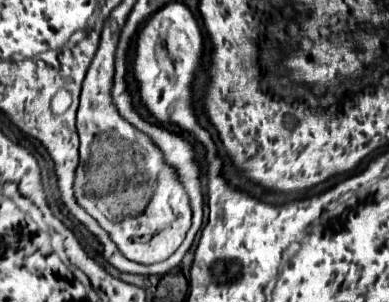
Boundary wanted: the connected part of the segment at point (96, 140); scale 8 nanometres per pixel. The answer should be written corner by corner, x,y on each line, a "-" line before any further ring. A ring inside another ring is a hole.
105,30
107,38
101,38
99,50
83,80
81,104
77,110
77,132
81,138
81,148
79,148
81,166
75,178
75,192
77,192
79,204
105,230
111,230
109,234
111,240
117,244
117,248
121,248
121,252
129,260
147,264
149,258
145,260
143,258
145,254
145,256
153,256
153,262
161,262
161,260
167,260
179,248
187,230
191,228
191,204
189,204
185,186
179,182
177,172
171,166
167,166
165,160
161,160
161,150
139,128
135,128
133,124
125,124
125,118
119,114
113,102
111,90
113,90
113,74
115,74
115,42
119,38
111,32
119,32
119,30
-
99,152
103,156
103,166
95,166
95,160
99,160
-
143,178
147,184
155,184
149,206
141,214
125,218
123,222
115,222
115,218
107,218
105,208
107,208
107,202
111,202
111,194
119,194
119,186
123,190
123,184
129,184
129,190
131,186
143,186

